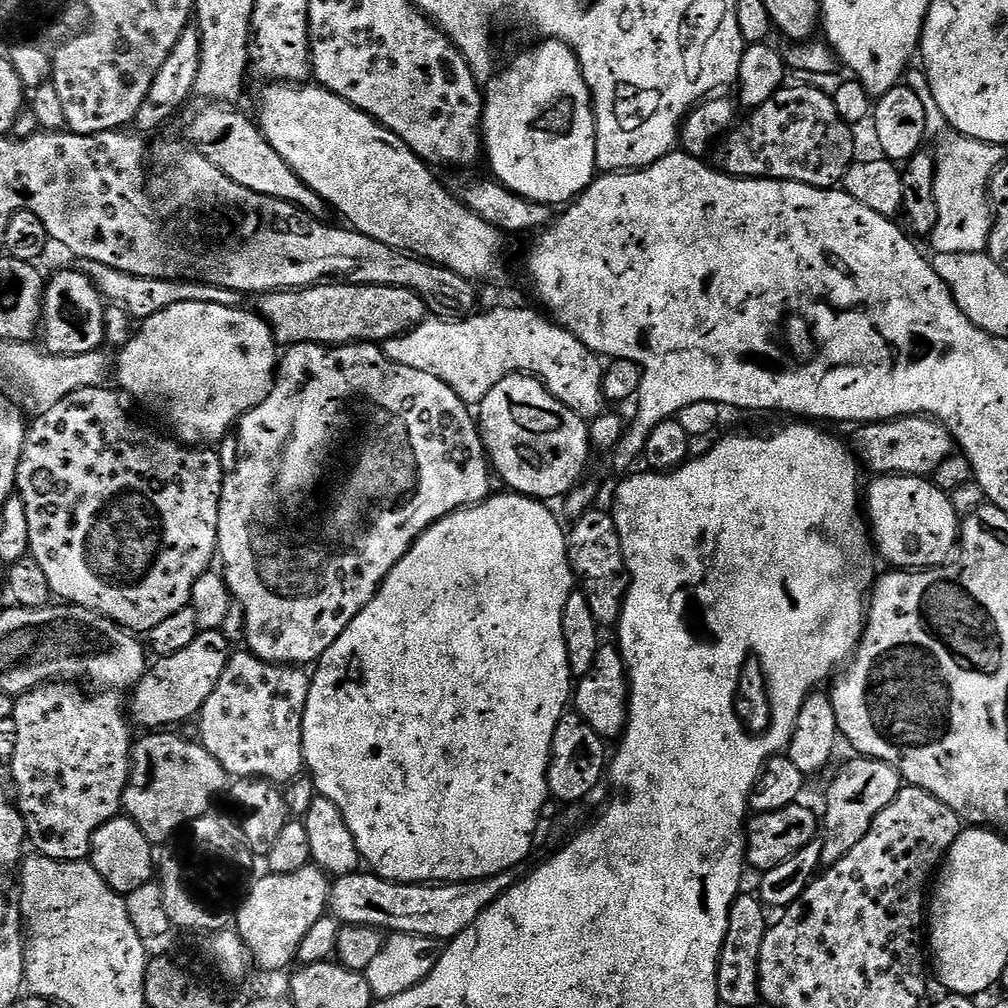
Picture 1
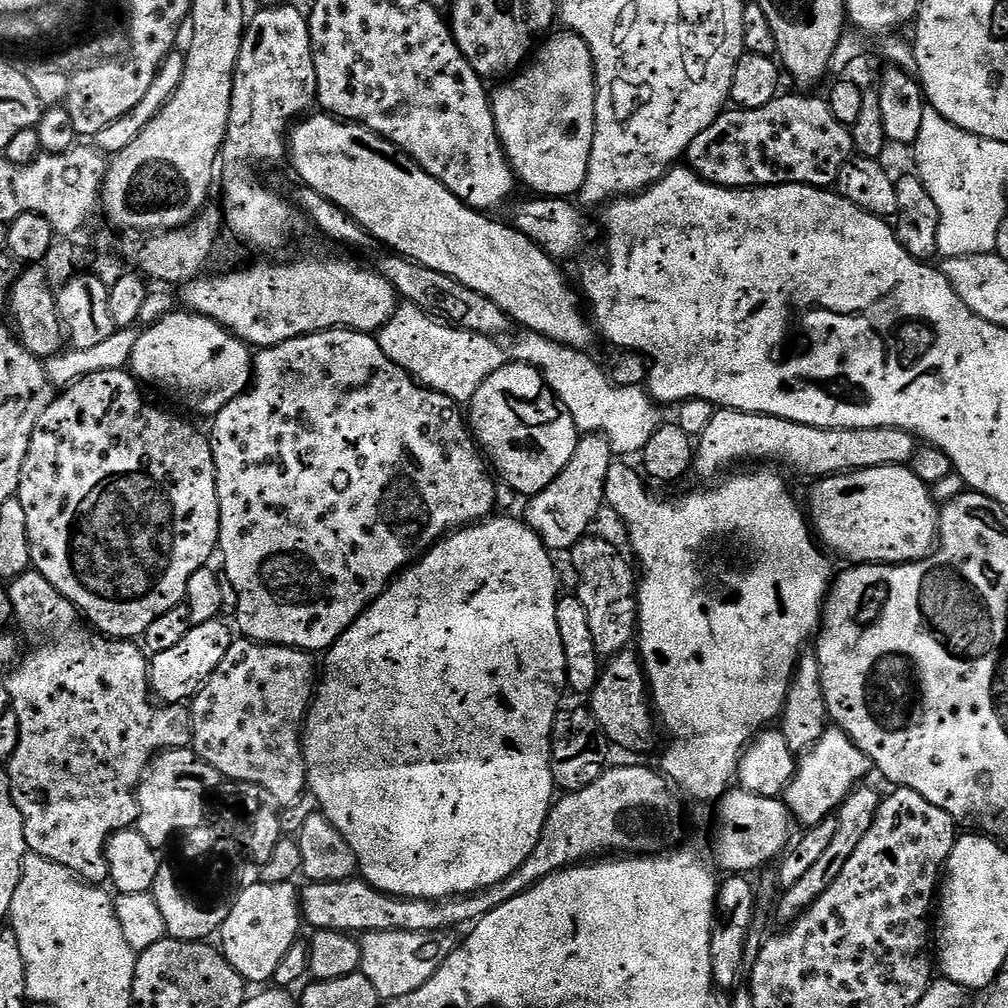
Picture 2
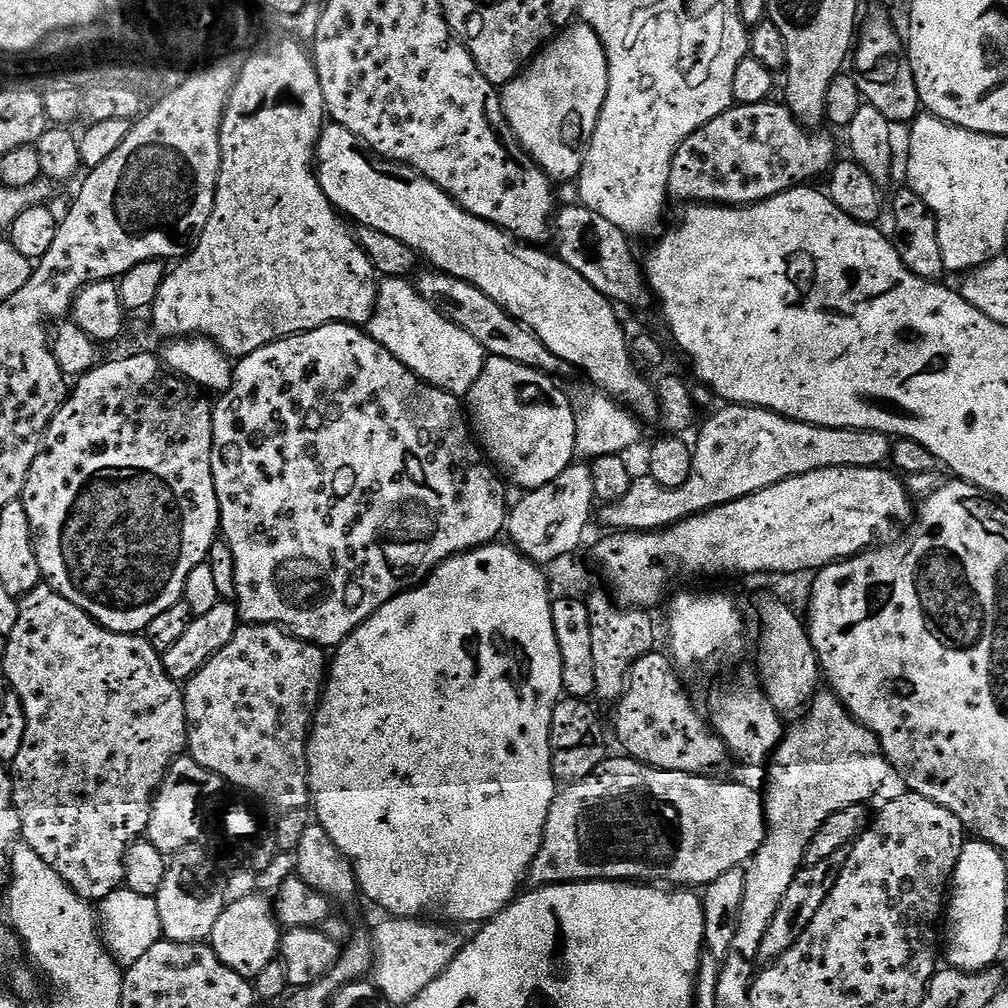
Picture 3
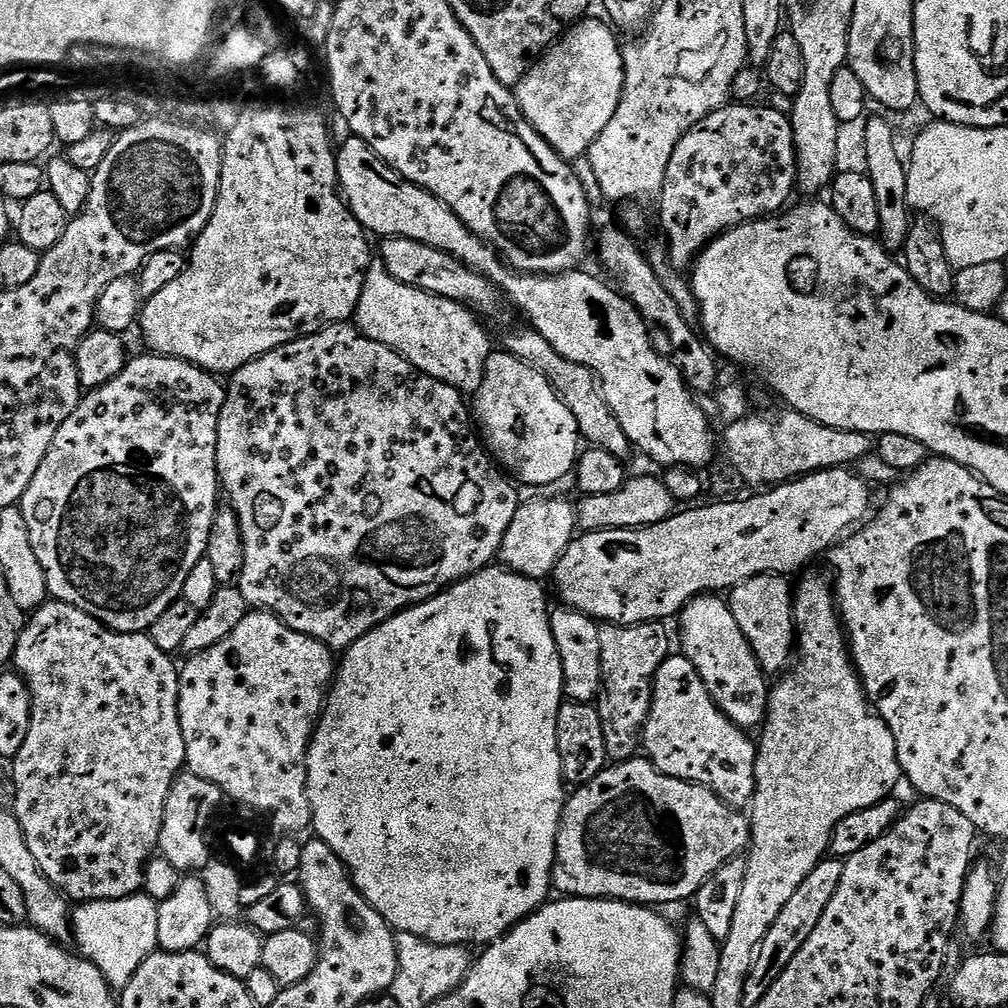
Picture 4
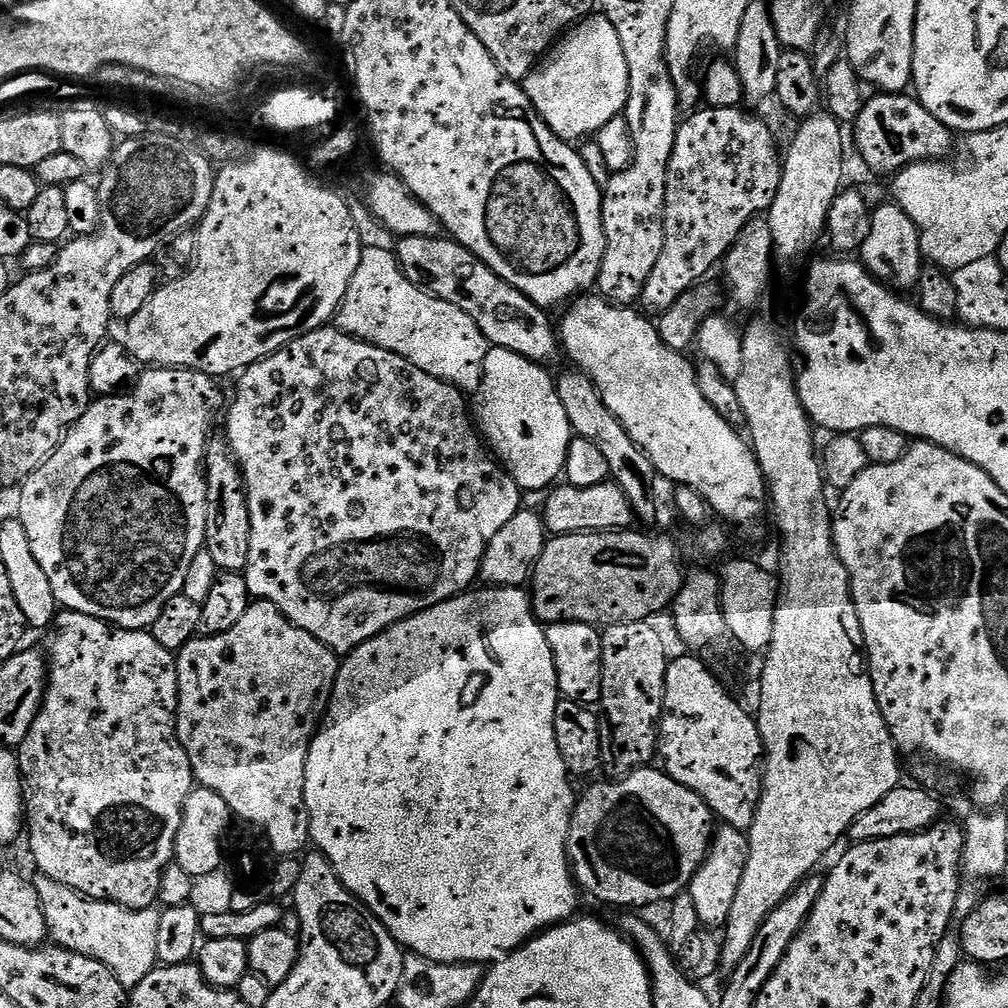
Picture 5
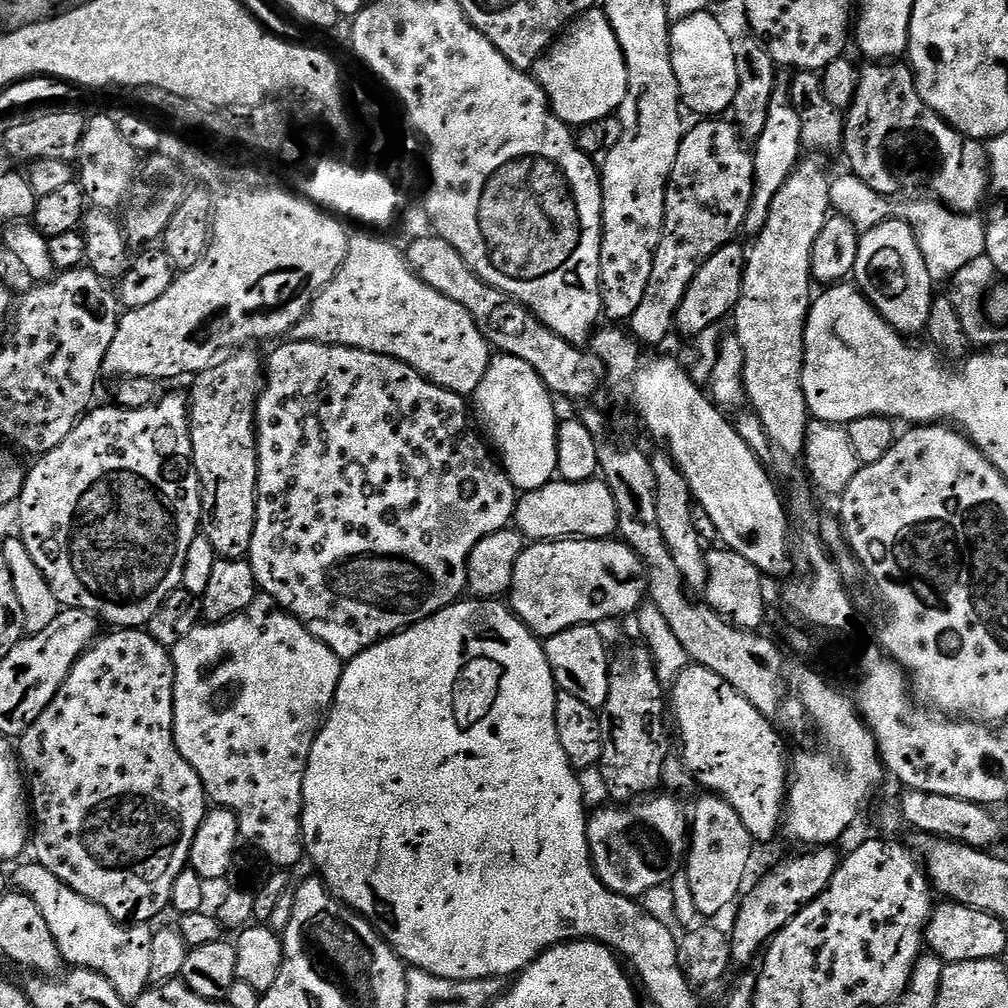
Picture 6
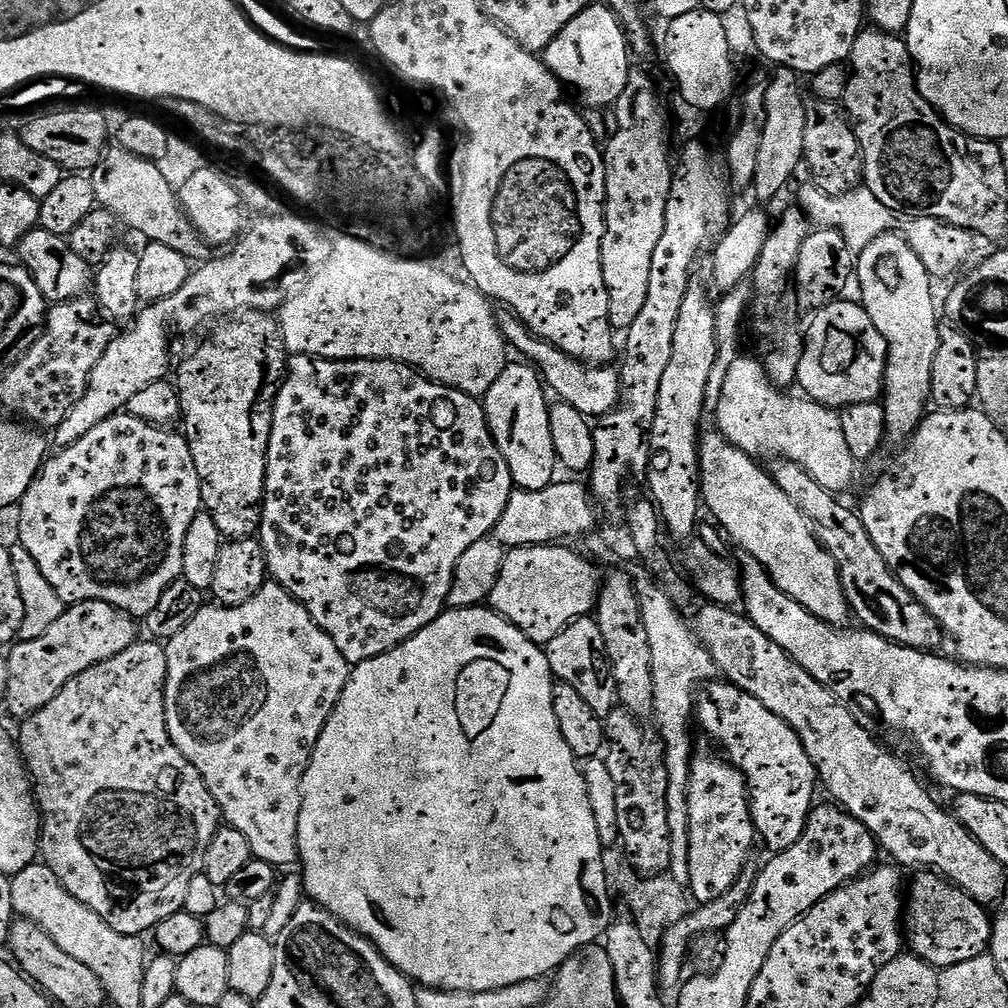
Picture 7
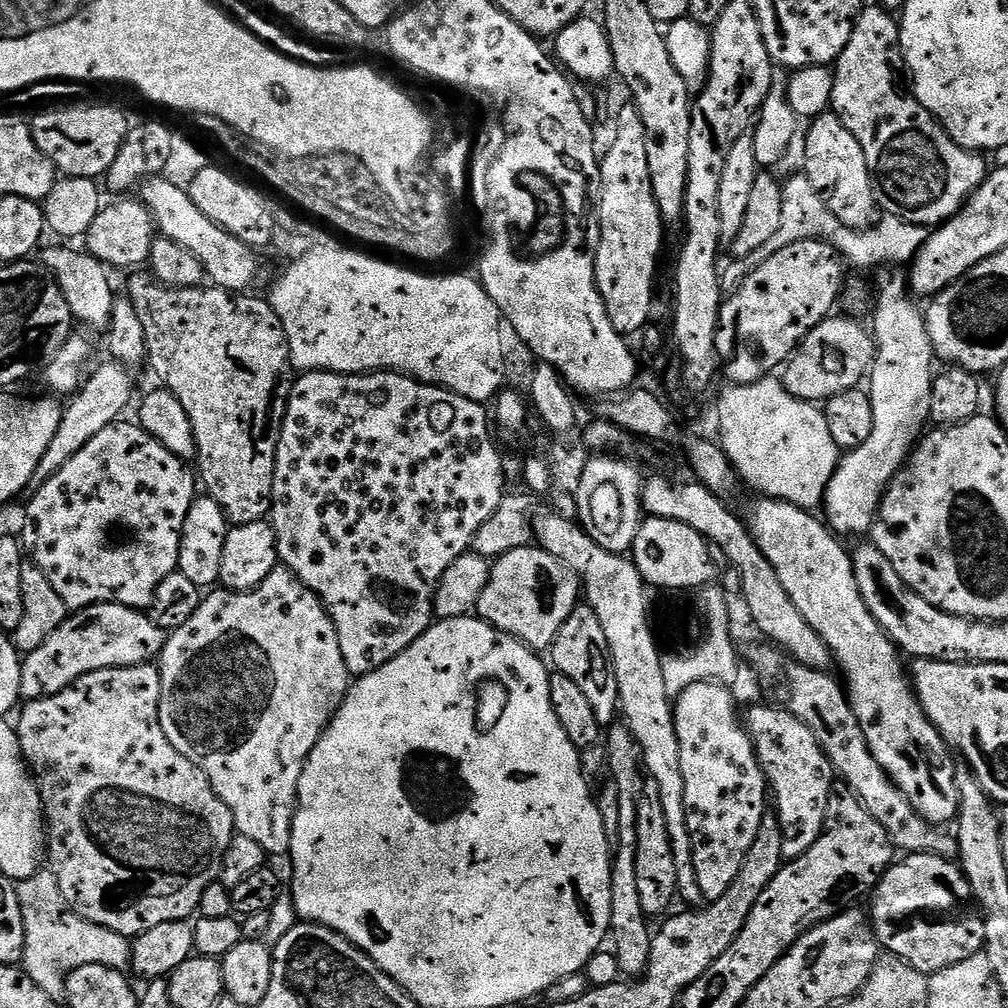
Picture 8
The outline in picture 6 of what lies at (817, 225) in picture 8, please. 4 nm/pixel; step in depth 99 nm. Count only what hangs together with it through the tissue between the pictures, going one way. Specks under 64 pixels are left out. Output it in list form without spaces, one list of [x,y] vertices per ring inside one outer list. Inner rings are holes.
[[[845,174],[832,180],[832,207],[861,233],[870,231],[887,220],[904,220],[911,226],[916,235],[917,244],[921,248],[925,262],[928,264],[930,278],[933,282],[948,282],[958,274],[964,266],[986,253],[985,221],[976,214],[951,212],[939,200],[927,198],[893,198],[878,194],[878,190],[870,190],[862,178]]]

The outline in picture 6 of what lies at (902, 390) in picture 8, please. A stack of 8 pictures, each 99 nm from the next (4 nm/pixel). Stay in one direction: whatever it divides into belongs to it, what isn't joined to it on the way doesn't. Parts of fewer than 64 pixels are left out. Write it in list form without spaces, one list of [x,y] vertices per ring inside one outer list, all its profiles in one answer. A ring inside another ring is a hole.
[[[887,220],[860,236],[853,275],[860,291],[897,332],[911,336],[921,335],[927,329],[934,299],[934,282],[916,235],[904,220]]]

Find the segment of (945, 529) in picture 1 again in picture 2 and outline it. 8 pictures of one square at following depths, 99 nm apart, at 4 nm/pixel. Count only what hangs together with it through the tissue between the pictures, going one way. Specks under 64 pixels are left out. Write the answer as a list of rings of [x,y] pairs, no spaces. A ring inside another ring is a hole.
[[[891,464],[890,466],[878,466],[877,468],[867,468],[857,472],[837,472],[834,476],[825,476],[817,479],[812,488],[812,512],[810,508],[810,524],[818,537],[819,543],[825,549],[831,550],[837,557],[849,556],[853,565],[857,564],[909,564],[911,560],[923,560],[929,552],[933,551],[938,540],[940,531],[940,508],[936,499],[932,496],[932,489],[929,485],[918,478],[918,474],[912,472],[911,467],[902,464]]]

